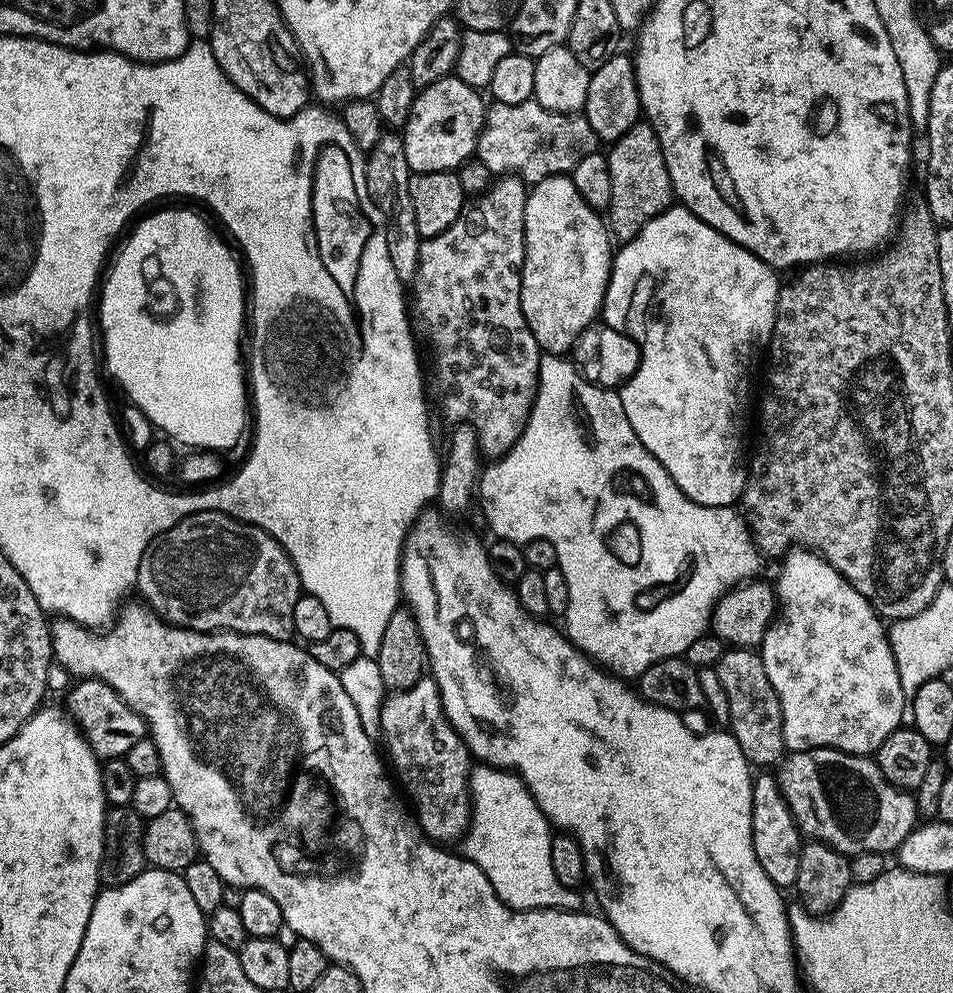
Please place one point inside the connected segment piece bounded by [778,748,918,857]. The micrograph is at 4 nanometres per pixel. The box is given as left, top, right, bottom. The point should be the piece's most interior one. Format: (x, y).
(898, 814)

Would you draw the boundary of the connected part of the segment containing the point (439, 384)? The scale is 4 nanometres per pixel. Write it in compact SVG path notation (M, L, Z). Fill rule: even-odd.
M501 175L491 187L477 195L465 207L462 215L449 228L442 230L442 234L421 239L418 270L416 277L410 282L411 299L412 296L416 299L416 316L420 319L421 326L428 331L428 340L432 343L432 372L436 375L436 400L440 403L445 418L452 420L453 425L466 423L475 430L481 453L488 458L503 456L520 436L524 429L524 421L528 418L528 409L532 407L532 401L536 395L536 377L540 374L542 349L522 314L522 298L520 297L520 267L524 264L524 219L529 191L529 185L525 184L519 176Z

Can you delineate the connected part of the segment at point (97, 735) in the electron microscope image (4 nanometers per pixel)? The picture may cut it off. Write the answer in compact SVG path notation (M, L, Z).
M91 678L81 679L71 685L67 696L66 711L68 715L76 721L77 728L84 733L92 751L101 761L124 756L126 750L130 750L130 746L134 746L134 742L145 739L145 720L106 682Z

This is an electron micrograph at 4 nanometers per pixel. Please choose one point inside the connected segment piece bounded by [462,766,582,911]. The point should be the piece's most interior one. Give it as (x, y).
(509, 838)

